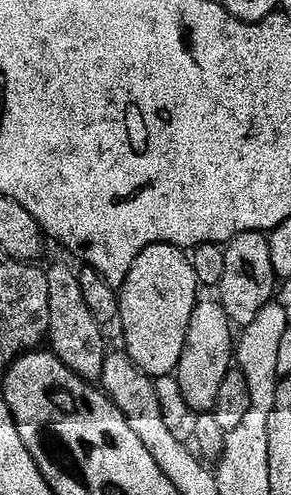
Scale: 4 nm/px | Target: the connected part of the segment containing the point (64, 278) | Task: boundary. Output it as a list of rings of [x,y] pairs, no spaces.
[[[37,265],[38,273],[46,271],[49,312],[47,341],[51,353],[57,356],[72,373],[89,382],[90,385],[97,385],[102,381],[108,348],[106,348],[104,336],[86,302],[80,282],[83,267],[78,266],[48,266],[45,269],[43,265]]]

